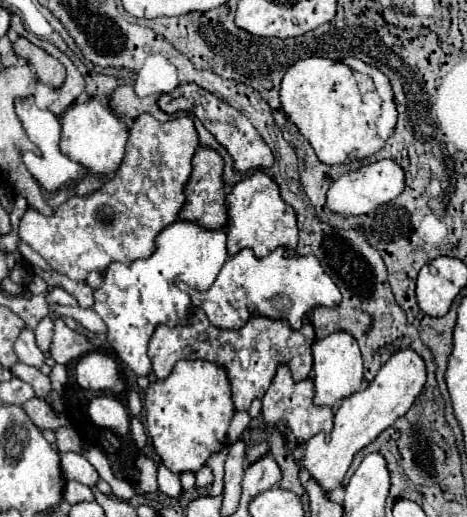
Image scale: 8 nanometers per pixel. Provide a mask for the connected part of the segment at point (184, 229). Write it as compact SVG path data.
M177 220L157 236L157 250L149 259L136 260L129 266L113 262L103 272L103 284L95 290L93 310L107 324L107 340L111 348L115 348L119 358L137 376L145 376L151 372L147 344L155 326L177 326L187 322L192 307L191 299L189 294L177 288L175 283L185 282L189 288L201 292L211 288L227 256L229 254L225 230L207 232L207 228L191 224L191 220Z

